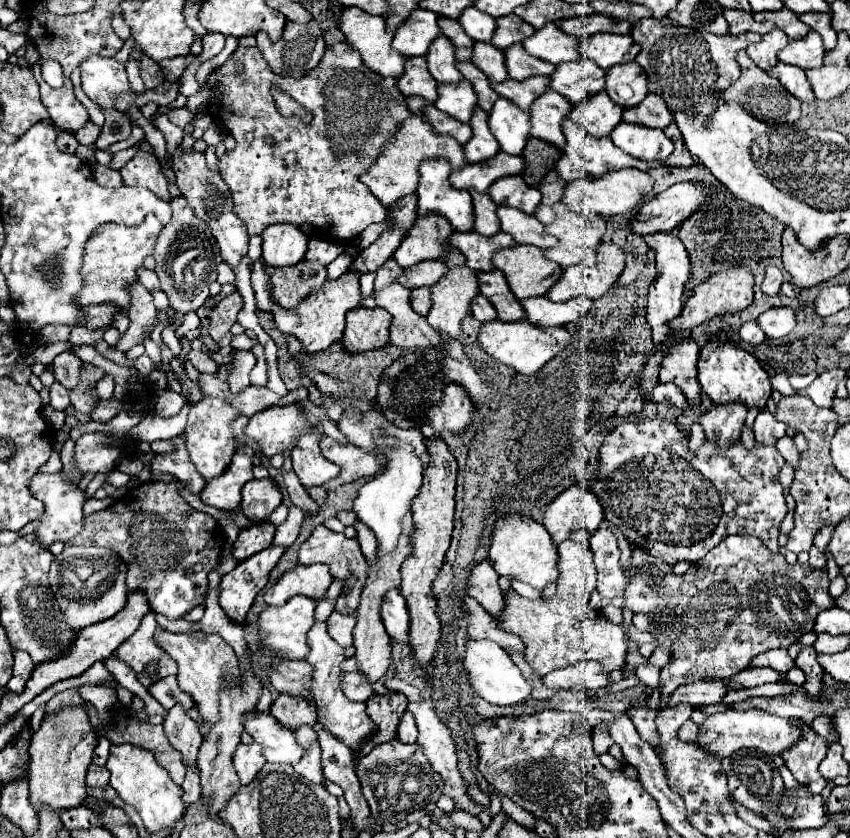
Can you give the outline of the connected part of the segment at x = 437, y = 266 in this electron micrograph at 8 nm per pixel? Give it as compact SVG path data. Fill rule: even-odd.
M427 259L421 263L415 263L413 267L403 269L403 273L397 277L397 281L403 287L415 289L415 287L431 287L447 273L447 265L441 259Z

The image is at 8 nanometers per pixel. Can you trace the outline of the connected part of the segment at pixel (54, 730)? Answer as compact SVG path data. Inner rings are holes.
M69 705L61 707L53 715L45 715L39 731L33 733L29 755L29 791L31 801L37 807L39 803L51 805L57 813L61 809L77 807L87 797L85 775L91 763L93 749L97 747L97 733L87 715L87 705Z

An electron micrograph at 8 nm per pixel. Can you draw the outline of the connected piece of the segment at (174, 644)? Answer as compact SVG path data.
M157 625L155 629L155 643L167 651L177 667L179 667L179 673L177 673L177 681L179 681L179 687L189 693L193 697L193 701L197 703L197 709L199 713L203 715L205 719L205 725L201 725L201 733L207 735L209 729L213 727L215 721L219 721L219 691L221 691L221 675L225 671L229 671L231 677L237 677L239 675L239 669L237 669L237 657L235 657L235 651L231 649L231 645L227 641L223 641L219 635L207 635L205 639L195 639L195 631L187 631L187 633L171 633L163 627Z

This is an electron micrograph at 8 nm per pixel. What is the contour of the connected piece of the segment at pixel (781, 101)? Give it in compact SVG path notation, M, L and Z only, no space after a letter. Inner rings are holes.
M745 51L737 53L737 63L741 67L741 77L731 83L727 89L721 91L721 97L725 101L737 101L745 107L745 111L765 123L795 123L801 117L801 101L793 97L777 79L767 75L763 69L759 69L747 55Z

